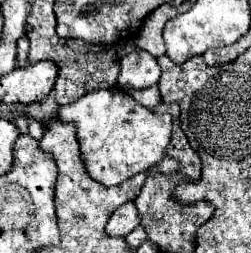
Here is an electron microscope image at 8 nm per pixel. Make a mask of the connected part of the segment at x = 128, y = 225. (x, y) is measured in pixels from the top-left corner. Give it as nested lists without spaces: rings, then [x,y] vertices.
[[[124,203],[122,207],[118,207],[108,225],[106,225],[106,233],[108,235],[116,235],[116,237],[126,237],[136,225],[140,225],[140,215],[134,207],[134,203]]]

